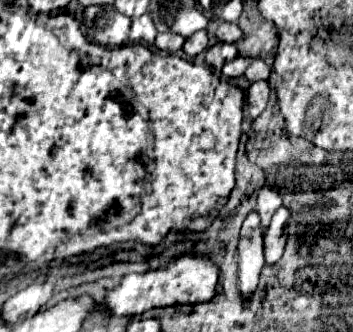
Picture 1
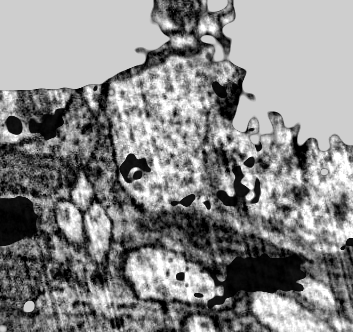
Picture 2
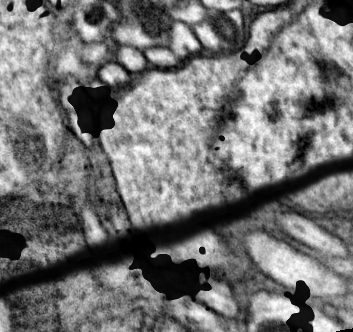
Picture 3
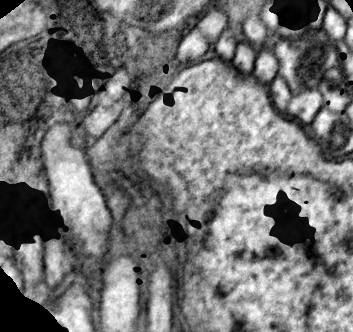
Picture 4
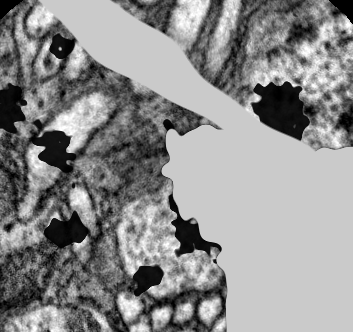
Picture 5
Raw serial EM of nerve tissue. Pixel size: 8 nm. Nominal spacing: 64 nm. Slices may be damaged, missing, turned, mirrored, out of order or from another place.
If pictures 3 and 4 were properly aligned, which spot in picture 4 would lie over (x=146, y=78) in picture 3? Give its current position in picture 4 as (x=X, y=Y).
(x=254, y=91)

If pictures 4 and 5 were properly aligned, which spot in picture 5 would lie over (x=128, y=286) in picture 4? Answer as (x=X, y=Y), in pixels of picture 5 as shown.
(x=197, y=11)

